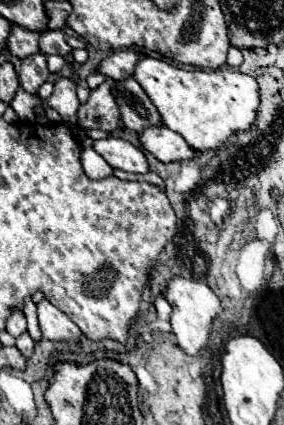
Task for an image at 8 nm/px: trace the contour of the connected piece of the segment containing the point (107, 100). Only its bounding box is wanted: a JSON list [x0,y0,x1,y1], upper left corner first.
[77,80,119,132]

